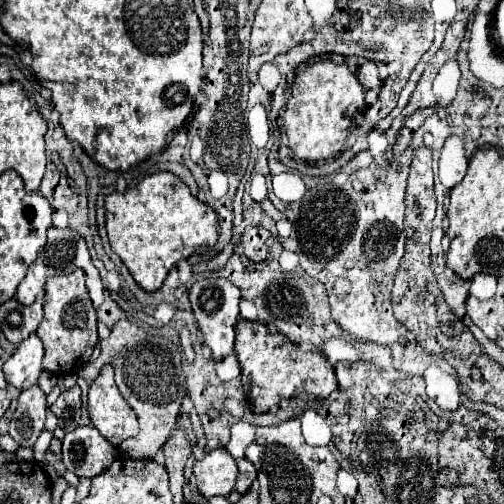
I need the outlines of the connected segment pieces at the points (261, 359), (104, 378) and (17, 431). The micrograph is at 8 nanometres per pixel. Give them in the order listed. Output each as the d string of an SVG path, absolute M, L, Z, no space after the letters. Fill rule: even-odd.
M239 320L235 328L235 356L241 364L243 374L249 374L247 398L255 414L267 412L271 406L277 406L283 398L293 398L293 394L309 394L315 398L327 398L337 390L337 378L333 366L323 354L317 352L299 352L289 340L281 334L271 334L261 322Z
M111 364L101 368L101 374L89 388L89 416L91 424L101 432L101 436L115 446L119 446L125 438L139 434L137 414L121 396L113 380Z
M37 384L21 392L17 410L9 426L9 434L19 446L33 446L35 440L39 438L47 412L45 398L47 398L45 392Z

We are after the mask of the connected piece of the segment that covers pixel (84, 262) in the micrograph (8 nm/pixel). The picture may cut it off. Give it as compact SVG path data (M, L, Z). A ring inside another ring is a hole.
M53 228L47 232L47 244L43 246L41 254L37 256L37 260L29 266L25 278L21 280L21 284L17 286L17 294L15 294L15 300L21 302L23 306L31 306L35 300L37 300L37 294L39 290L45 288L45 282L49 276L55 276L55 274L69 274L73 272L75 268L83 268L87 274L95 272L95 266L91 264L91 256L87 252L87 244L85 240L75 234L73 230L59 230L59 228Z

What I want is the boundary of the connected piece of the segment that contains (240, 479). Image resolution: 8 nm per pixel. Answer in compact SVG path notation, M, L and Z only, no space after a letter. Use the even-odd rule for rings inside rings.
M247 458L237 460L237 466L239 466L239 476L237 476L235 490L239 494L245 494L249 490L249 486L255 482L255 466Z

